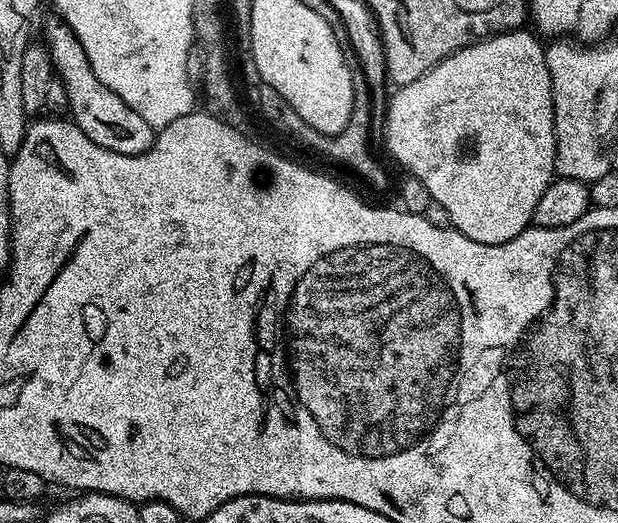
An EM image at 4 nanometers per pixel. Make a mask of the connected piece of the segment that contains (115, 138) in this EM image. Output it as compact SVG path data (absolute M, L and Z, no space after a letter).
M63 21L55 22L48 27L46 46L55 74L62 80L70 97L71 118L80 126L82 133L86 133L94 145L102 145L102 149L110 149L114 153L140 155L150 150L154 142L154 129L142 121L142 117L138 117L138 113L134 113L134 109L130 109L130 105L126 105L114 89L106 89L106 85L94 77L94 69L90 69L90 61L76 34Z

